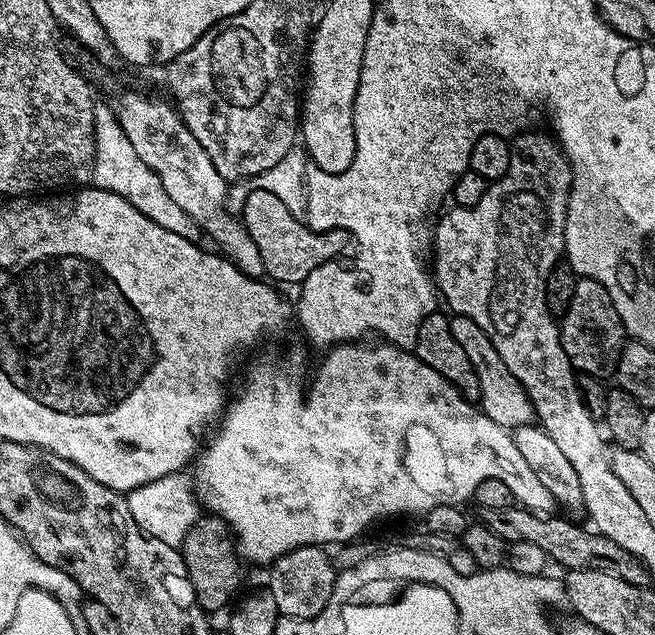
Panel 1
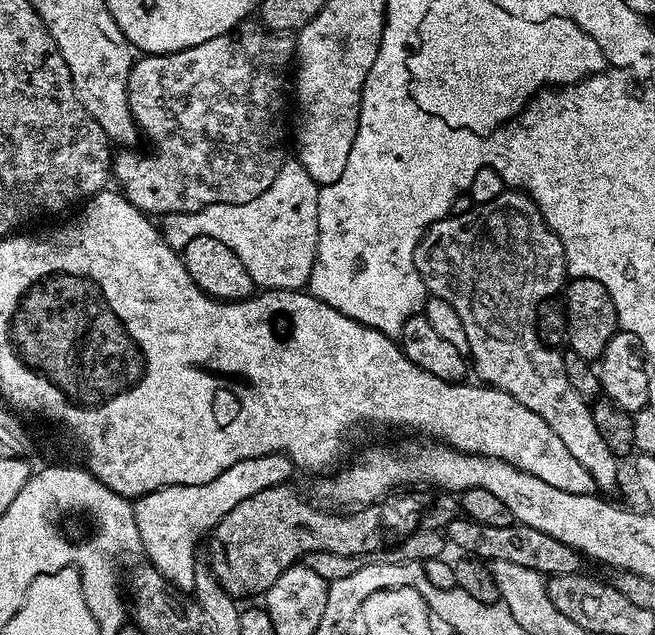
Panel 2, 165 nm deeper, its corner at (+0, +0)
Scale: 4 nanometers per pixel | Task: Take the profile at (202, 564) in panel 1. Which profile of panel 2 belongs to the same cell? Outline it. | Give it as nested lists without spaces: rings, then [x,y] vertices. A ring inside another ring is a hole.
[[[291,483],[275,485],[273,488],[264,489],[253,497],[246,498],[238,503],[234,510],[230,510],[225,517],[217,522],[216,527],[207,537],[208,557],[206,563],[212,573],[222,582],[222,586],[231,596],[243,598],[243,596],[263,597],[274,582],[278,582],[278,574],[282,574],[292,564],[301,558],[309,556],[312,552],[329,552],[330,554],[342,554],[343,556],[363,557],[364,540],[376,540],[382,533],[381,509],[376,506],[368,506],[363,510],[352,510],[349,516],[339,516],[336,512],[327,512],[308,500],[303,500]]]

